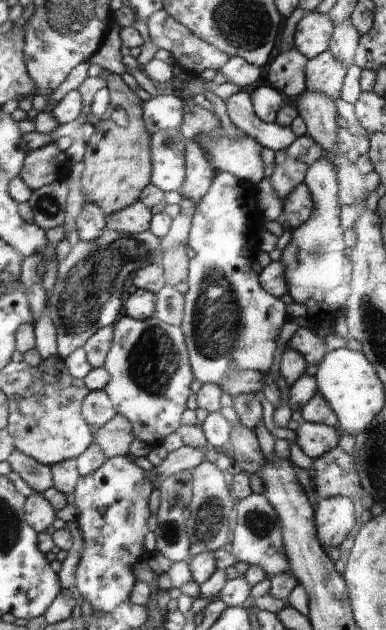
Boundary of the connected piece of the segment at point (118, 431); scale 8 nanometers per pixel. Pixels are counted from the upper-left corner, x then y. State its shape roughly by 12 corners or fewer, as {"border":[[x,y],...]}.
{"border":[[115,413],[95,442],[106,458],[129,455],[135,439],[131,420]]}

